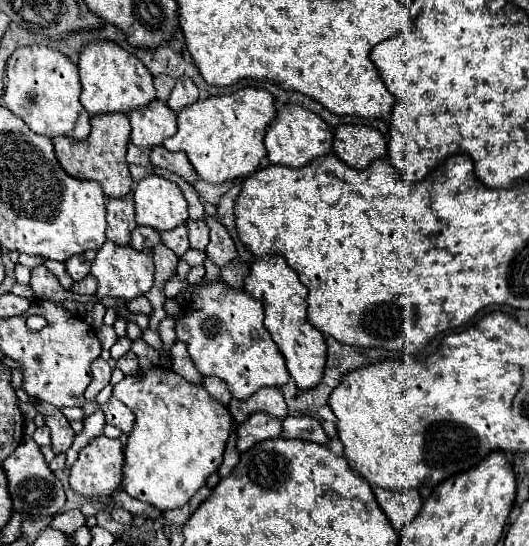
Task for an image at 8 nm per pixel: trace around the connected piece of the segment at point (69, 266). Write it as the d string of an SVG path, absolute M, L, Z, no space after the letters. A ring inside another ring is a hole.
M74 255L66 261L66 271L74 281L80 281L82 277L86 277L90 273L90 263L86 261L84 255Z

